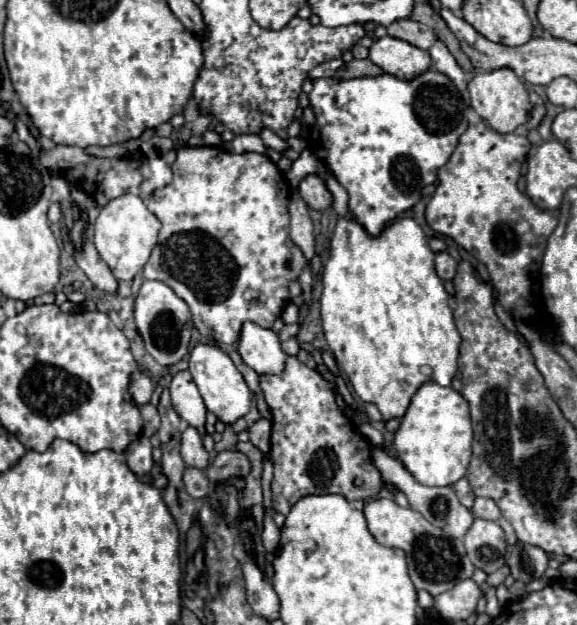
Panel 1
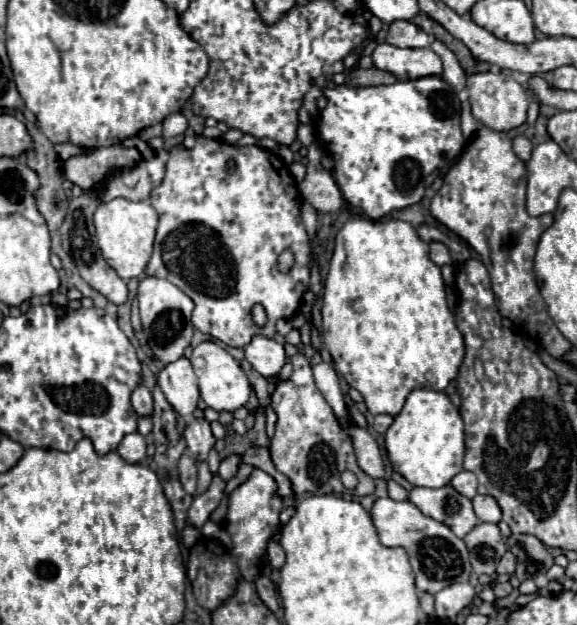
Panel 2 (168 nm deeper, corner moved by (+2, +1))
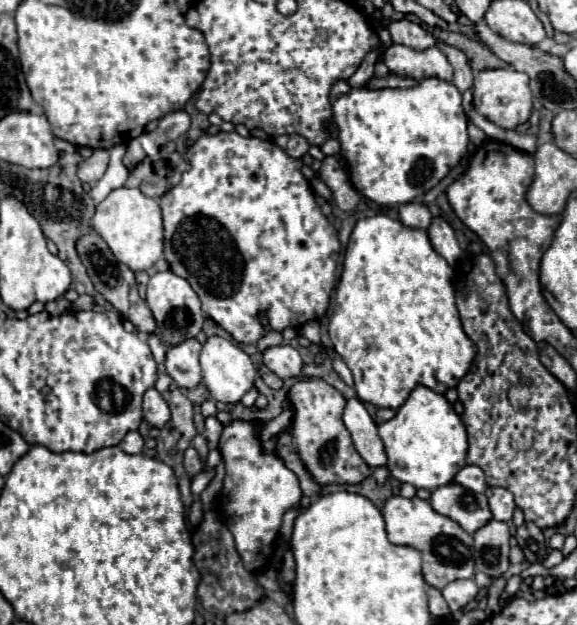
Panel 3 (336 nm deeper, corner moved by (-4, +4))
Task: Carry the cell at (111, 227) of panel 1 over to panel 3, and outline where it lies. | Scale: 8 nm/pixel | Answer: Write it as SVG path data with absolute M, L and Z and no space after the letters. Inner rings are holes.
M117 189L97 205L93 215L93 229L105 239L115 259L131 271L147 271L163 253L163 221L159 201L145 197L139 189Z

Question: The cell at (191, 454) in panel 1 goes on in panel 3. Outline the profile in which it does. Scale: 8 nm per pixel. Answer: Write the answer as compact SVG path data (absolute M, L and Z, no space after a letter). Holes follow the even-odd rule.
M215 417L205 419L205 431L203 431L203 437L207 439L209 449L217 449L217 445L219 445L219 437L221 437L221 431L223 431L223 425L221 425Z

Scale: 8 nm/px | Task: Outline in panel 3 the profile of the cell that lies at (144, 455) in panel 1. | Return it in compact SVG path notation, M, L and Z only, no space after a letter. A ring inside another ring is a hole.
M131 431L125 435L125 439L119 443L119 447L125 451L125 453L131 453L131 455L137 455L143 451L143 445L145 445L145 439L141 437L139 431Z

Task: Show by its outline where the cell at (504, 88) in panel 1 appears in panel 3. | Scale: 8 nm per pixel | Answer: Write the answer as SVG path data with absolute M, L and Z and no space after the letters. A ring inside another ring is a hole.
M483 69L475 75L475 85L473 85L475 109L503 129L515 129L517 125L529 119L533 107L531 99L533 95L529 89L529 77L515 69Z

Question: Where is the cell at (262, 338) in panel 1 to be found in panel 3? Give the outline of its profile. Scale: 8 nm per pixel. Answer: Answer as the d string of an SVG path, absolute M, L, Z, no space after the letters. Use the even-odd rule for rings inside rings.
M275 345L275 347L267 347L263 351L263 365L267 365L267 369L271 369L281 379L289 379L289 377L299 375L303 361L295 347Z

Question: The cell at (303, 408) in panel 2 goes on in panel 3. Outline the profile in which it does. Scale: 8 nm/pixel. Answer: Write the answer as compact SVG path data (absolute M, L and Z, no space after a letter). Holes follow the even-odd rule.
M321 377L299 379L287 393L287 399L293 405L293 425L291 435L297 443L297 455L305 463L307 471L319 485L357 485L371 475L371 467L361 459L353 447L351 435L343 425L343 407L345 397Z

